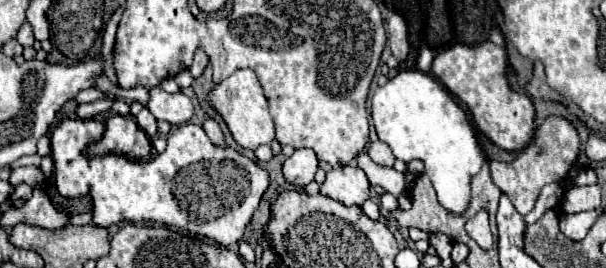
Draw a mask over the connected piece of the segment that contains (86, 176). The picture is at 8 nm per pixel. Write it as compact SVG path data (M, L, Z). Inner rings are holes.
M64 120L60 122L50 136L56 188L66 198L90 195L93 200L93 219L96 226L112 226L122 220L128 222L160 222L166 226L178 226L192 234L206 236L220 246L230 246L242 240L244 230L256 212L262 194L268 188L270 176L254 160L246 158L232 146L216 146L210 142L202 126L182 124L168 136L168 146L162 154L146 162L128 160L126 156L86 156L86 148L92 142L98 142L104 134L104 124L96 120Z

